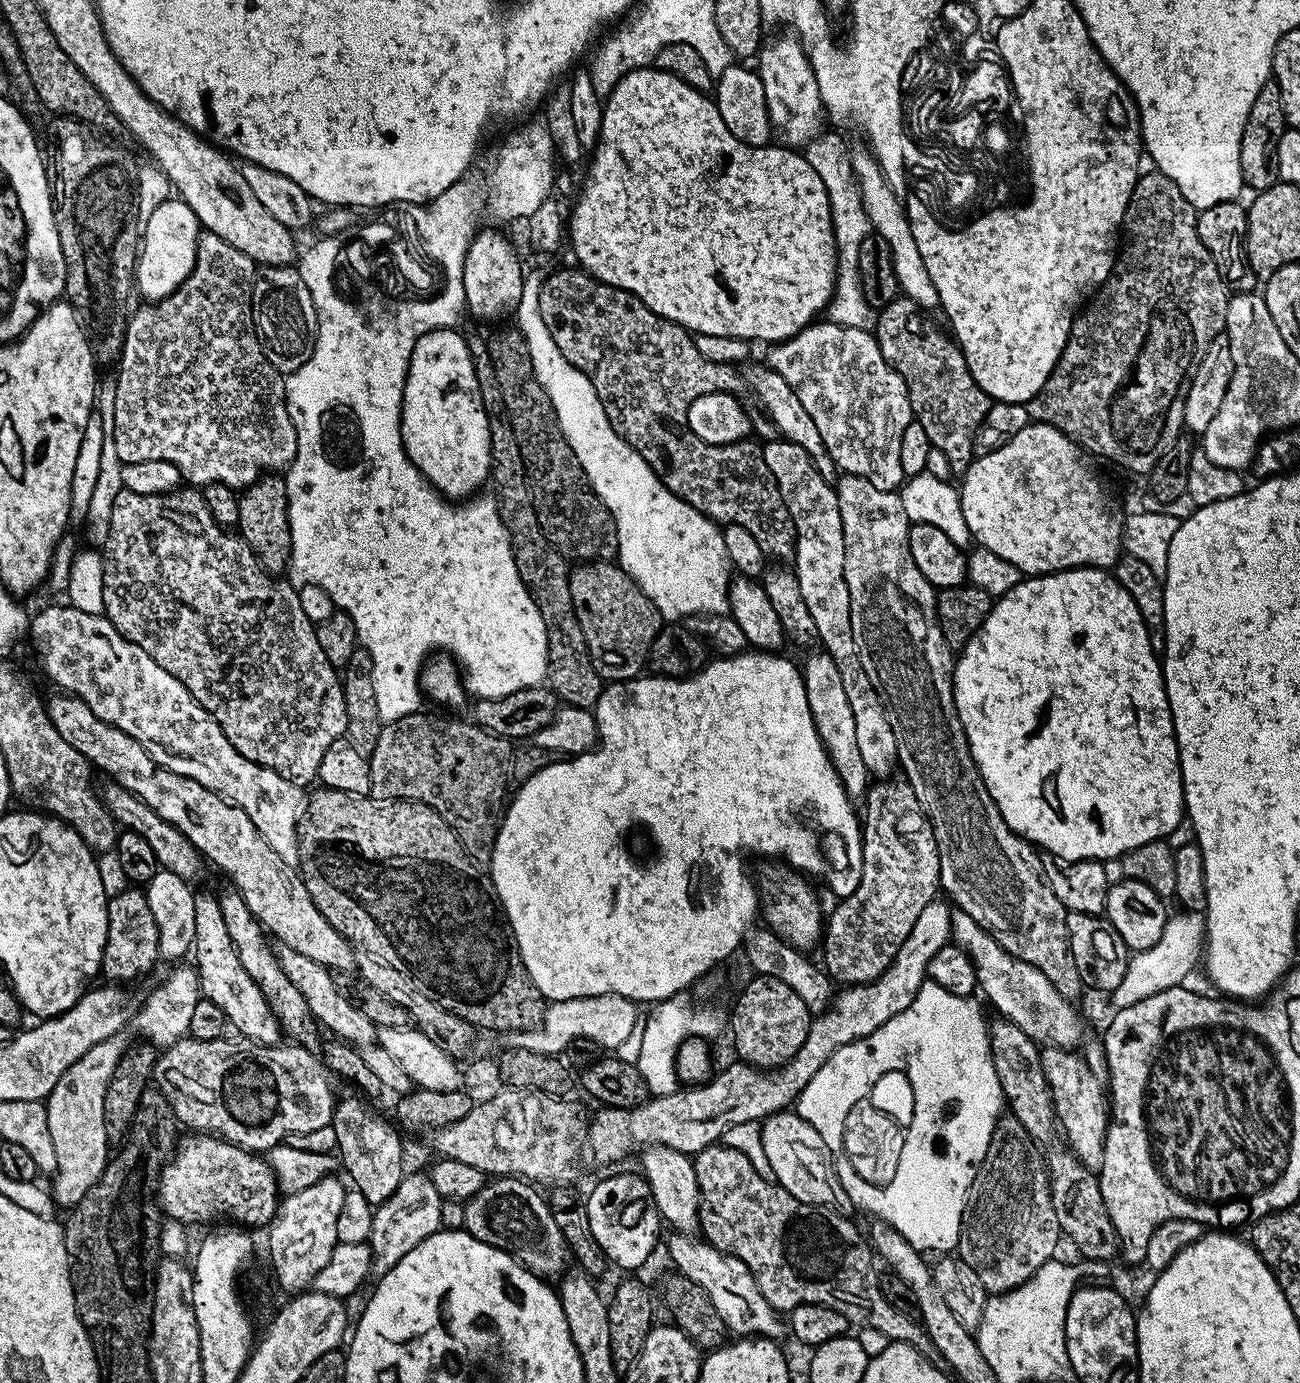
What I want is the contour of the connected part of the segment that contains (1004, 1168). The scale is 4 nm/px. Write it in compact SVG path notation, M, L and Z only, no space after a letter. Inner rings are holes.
M1010 1114L1001 1115L990 1138L986 1158L976 1171L964 1203L958 1255L966 1262L966 1266L974 1270L974 1274L978 1274L987 1292L999 1294L1022 1286L1022 1282L1030 1279L1047 1260L1053 1259L1057 1255L1056 1247L1060 1240L1062 1244L1058 1214L1054 1214L1054 1202L1050 1198L1048 1170L1044 1166L1043 1155L1026 1134L1022 1122L1018 1122Z

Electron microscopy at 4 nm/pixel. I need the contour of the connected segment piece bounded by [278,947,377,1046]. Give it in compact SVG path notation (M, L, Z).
M281 947L278 955L286 978L290 978L290 982L298 986L298 990L302 990L302 998L306 998L306 1006L310 1006L312 1019L321 1029L329 1028L333 1037L341 1038L357 1046L376 1043L377 1024L370 1022L370 1018L362 1014L359 1006L355 1003L352 1005L340 993L339 986L332 981L333 973L329 969L306 958L306 954L298 954L298 950Z

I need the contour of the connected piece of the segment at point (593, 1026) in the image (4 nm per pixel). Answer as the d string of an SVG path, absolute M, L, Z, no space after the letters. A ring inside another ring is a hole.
M602 994L586 998L554 1000L545 1007L544 1020L538 1027L526 1032L507 1033L508 1048L525 1048L538 1054L555 1056L563 1053L564 1047L578 1038L594 1042L601 1050L615 1050L626 1041L638 1015L637 1001L622 998L618 994Z

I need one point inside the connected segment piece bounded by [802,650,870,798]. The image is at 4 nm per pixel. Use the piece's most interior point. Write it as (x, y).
(829, 707)

